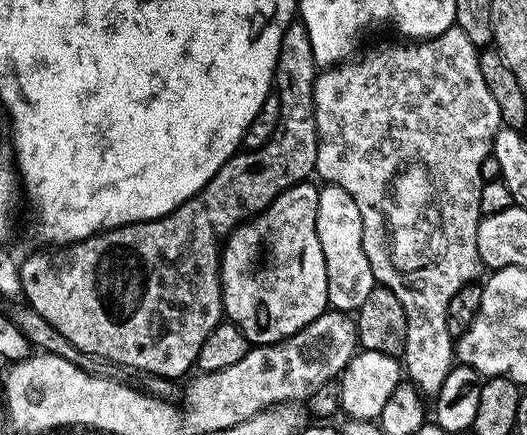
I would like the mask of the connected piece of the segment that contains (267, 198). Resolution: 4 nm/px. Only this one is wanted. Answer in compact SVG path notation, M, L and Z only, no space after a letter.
M292 22L284 30L281 38L281 46L277 54L275 63L275 79L273 81L274 95L279 98L279 125L275 127L275 133L271 135L270 140L259 148L250 150L236 151L234 156L230 156L217 170L217 174L206 184L196 196L184 202L180 208L175 208L167 216L162 216L156 220L143 220L140 224L126 224L120 228L108 228L106 232L99 232L96 236L90 236L84 240L78 240L76 244L64 244L62 246L52 247L47 252L35 252L32 256L27 256L18 265L19 269L19 287L21 296L26 307L37 310L45 322L56 328L77 350L85 354L98 356L100 361L107 362L112 360L115 364L124 364L127 368L136 368L139 374L150 374L152 376L166 376L176 378L183 376L190 368L196 367L195 359L201 350L201 342L209 338L209 334L224 319L223 315L223 295L219 286L219 257L221 255L221 245L231 232L243 223L244 220L250 220L259 215L260 212L273 203L280 194L294 184L306 181L307 175L315 172L315 159L317 158L317 130L315 129L315 78L317 75L317 65L313 58L313 46L309 42L309 34L301 22Z

